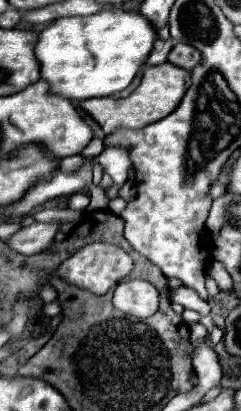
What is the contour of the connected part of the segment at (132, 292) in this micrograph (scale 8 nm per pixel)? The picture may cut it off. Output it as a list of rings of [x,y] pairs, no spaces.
[[[142,279],[124,280],[116,288],[116,308],[136,318],[150,318],[158,312],[160,292]]]

